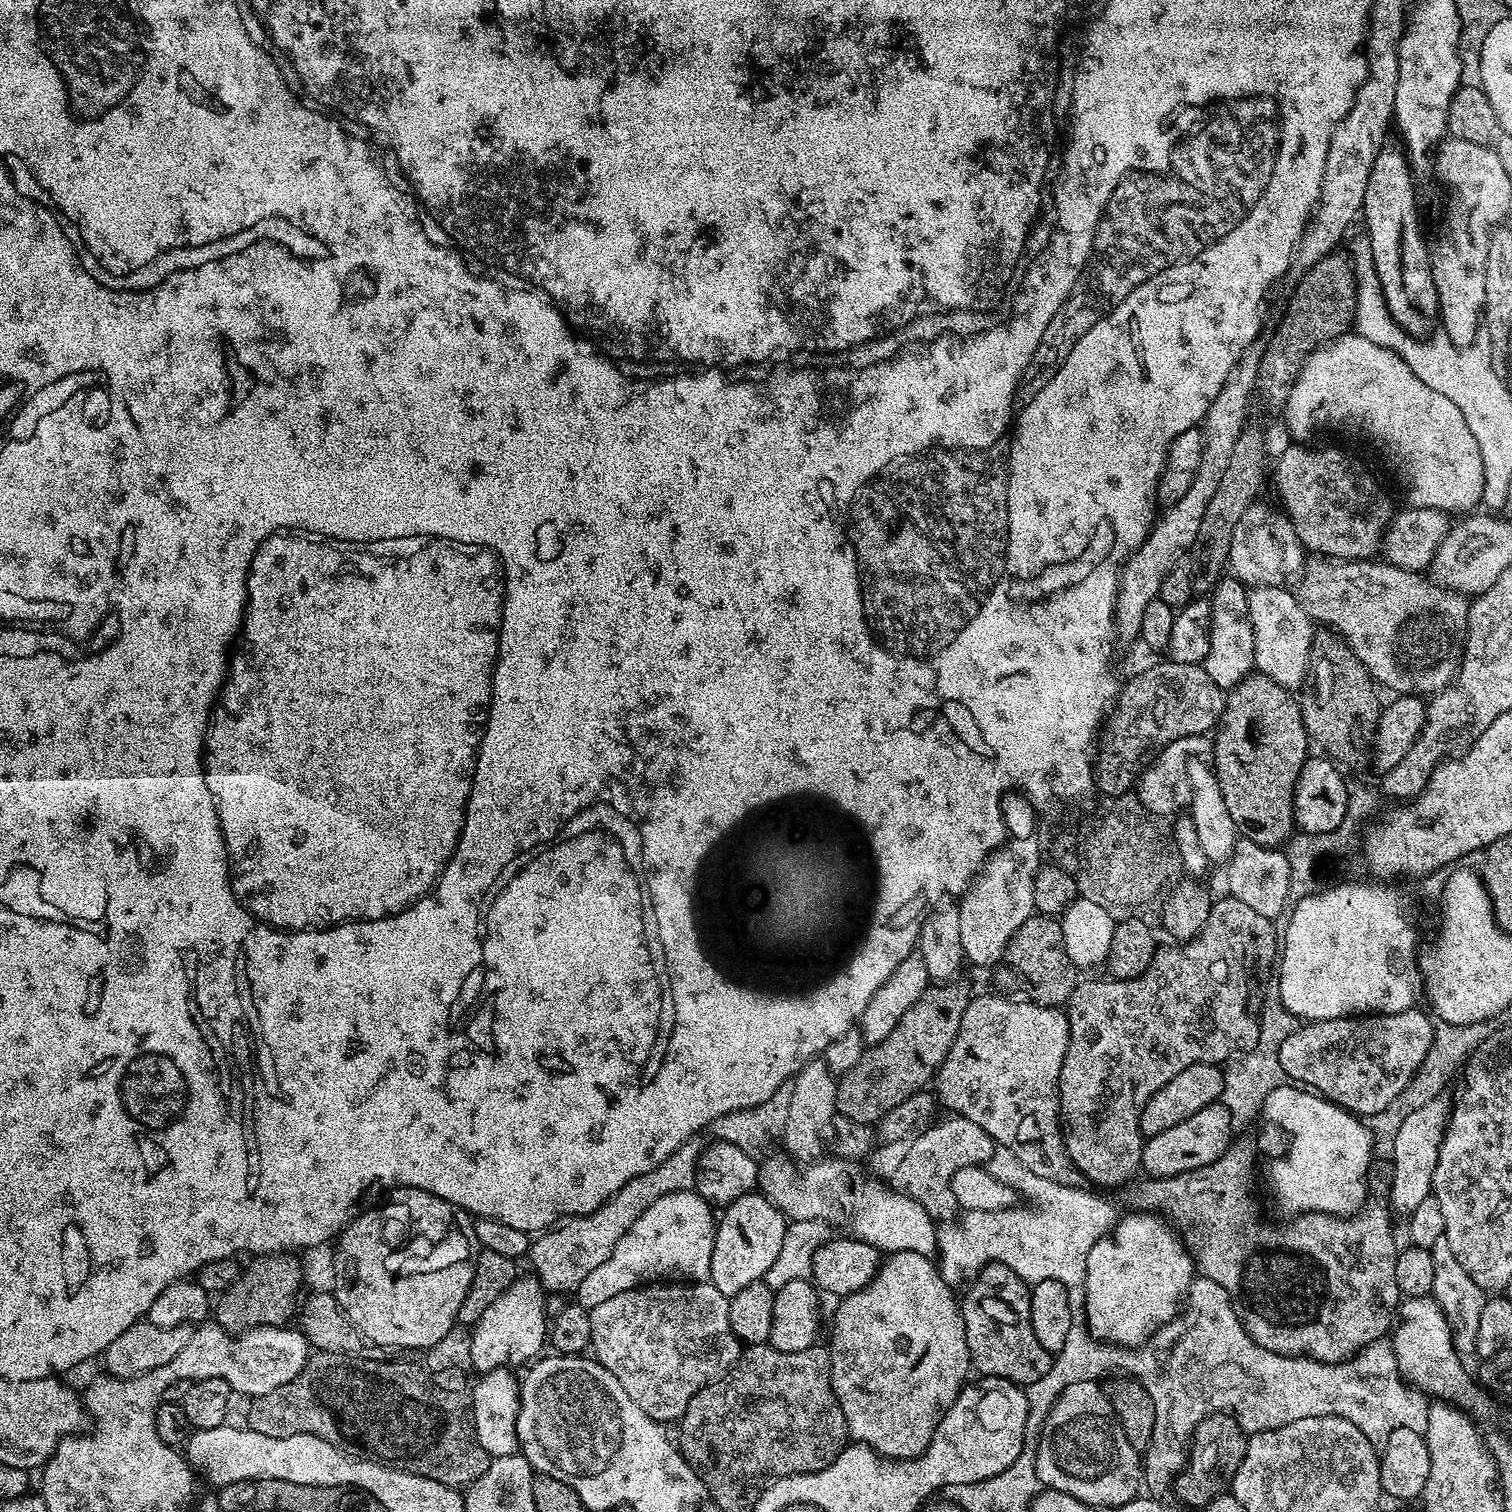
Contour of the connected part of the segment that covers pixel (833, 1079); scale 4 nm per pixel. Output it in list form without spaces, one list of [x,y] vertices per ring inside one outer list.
[[[823,1059],[808,1061],[800,1067],[800,1071],[792,1077],[794,1094],[791,1095],[790,1110],[787,1111],[782,1141],[788,1149],[787,1155],[796,1162],[815,1162],[825,1155],[824,1135],[829,1135],[832,1118],[836,1111],[837,1077],[829,1072]]]

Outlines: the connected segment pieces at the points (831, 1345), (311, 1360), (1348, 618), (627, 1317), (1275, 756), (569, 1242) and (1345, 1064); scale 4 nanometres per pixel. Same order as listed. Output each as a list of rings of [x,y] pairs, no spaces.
[[[894,1252],[883,1257],[880,1269],[876,1271],[876,1277],[862,1290],[843,1297],[832,1316],[832,1337],[826,1341],[826,1347],[830,1354],[830,1374],[832,1375],[832,1389],[838,1398],[838,1406],[842,1406],[842,1414],[846,1418],[849,1437],[855,1443],[870,1446],[878,1455],[890,1460],[913,1460],[926,1450],[930,1438],[934,1438],[934,1430],[938,1422],[950,1410],[950,1406],[958,1398],[958,1394],[964,1389],[969,1379],[968,1372],[972,1368],[970,1350],[966,1346],[966,1326],[960,1316],[960,1300],[954,1293],[953,1285],[948,1284],[942,1278],[939,1267],[934,1263],[933,1257],[923,1256],[917,1252]]]
[[[457,1326],[450,1330],[450,1334],[446,1334],[446,1338],[442,1338],[442,1342],[413,1355],[416,1356],[413,1360],[396,1361],[395,1358],[367,1360],[361,1356],[347,1356],[344,1352],[313,1351],[308,1357],[306,1366],[298,1374],[298,1378],[286,1382],[286,1386],[278,1386],[278,1390],[270,1390],[270,1394],[255,1397],[249,1403],[252,1405],[248,1408],[246,1427],[258,1434],[266,1434],[266,1438],[290,1438],[294,1434],[314,1434],[334,1446],[344,1448],[347,1452],[367,1456],[368,1459],[376,1460],[389,1468],[400,1468],[410,1474],[425,1476],[434,1482],[442,1482],[457,1490],[467,1489],[468,1485],[474,1483],[478,1478],[482,1478],[482,1474],[486,1474],[490,1463],[490,1457],[486,1454],[486,1450],[482,1450],[482,1446],[476,1437],[476,1427],[472,1425],[472,1384],[470,1379],[468,1380],[468,1372],[473,1371],[472,1359],[470,1358],[471,1341],[471,1331],[467,1327]]]
[[[1312,558],[1298,577],[1300,585],[1294,588],[1294,595],[1313,622],[1335,632],[1347,642],[1350,650],[1381,689],[1389,688],[1392,694],[1401,696],[1428,698],[1452,683],[1460,669],[1470,600],[1453,588],[1442,588],[1435,580],[1428,578],[1424,581],[1424,578],[1419,572],[1402,570],[1376,558]]]
[[[664,1282],[659,1286],[637,1286],[634,1289],[626,1290],[625,1293],[616,1294],[614,1297],[606,1299],[589,1311],[590,1330],[592,1331],[591,1351],[596,1351],[593,1352],[595,1359],[599,1360],[600,1365],[606,1370],[610,1370],[610,1374],[614,1374],[614,1378],[618,1378],[618,1382],[622,1382],[622,1390],[626,1390],[626,1394],[630,1394],[630,1398],[634,1398],[637,1406],[651,1420],[679,1421],[686,1410],[686,1406],[690,1406],[690,1398],[694,1398],[694,1394],[698,1394],[698,1390],[702,1390],[707,1384],[719,1380],[740,1359],[742,1343],[735,1336],[734,1330],[731,1329],[728,1303],[729,1297],[724,1296],[722,1290],[715,1288],[711,1282]]]
[[[1249,674],[1227,693],[1224,712],[1215,734],[1216,744],[1214,740],[1210,748],[1210,764],[1216,773],[1222,798],[1226,801],[1226,810],[1230,810],[1230,818],[1234,818],[1237,833],[1243,839],[1252,840],[1267,848],[1280,848],[1296,828],[1292,809],[1294,790],[1302,766],[1310,759],[1308,731],[1302,722],[1297,697],[1289,689],[1278,686],[1278,682],[1268,676]]]
[[[689,1142],[674,1150],[674,1154],[670,1154],[664,1163],[657,1164],[645,1175],[636,1177],[636,1200],[631,1196],[631,1191],[617,1192],[597,1212],[592,1212],[589,1216],[567,1217],[559,1224],[541,1231],[531,1241],[530,1261],[532,1260],[533,1268],[531,1271],[544,1287],[545,1293],[571,1293],[582,1282],[582,1278],[586,1278],[586,1274],[590,1274],[597,1266],[602,1266],[606,1258],[610,1258],[614,1246],[618,1246],[618,1238],[629,1232],[633,1222],[646,1211],[651,1201],[671,1192],[691,1189],[696,1183],[701,1151],[701,1145]]]
[[[1413,1006],[1393,1016],[1369,1014],[1301,1023],[1285,1041],[1281,1042],[1282,1070],[1288,1075],[1289,1081],[1323,1096],[1350,1113],[1361,1118],[1378,1114],[1386,1110],[1386,1106],[1390,1106],[1390,1102],[1394,1102],[1394,1098],[1398,1098],[1402,1090],[1406,1090],[1432,1045],[1433,1017],[1427,1011],[1419,1012],[1418,1009],[1419,1007]]]

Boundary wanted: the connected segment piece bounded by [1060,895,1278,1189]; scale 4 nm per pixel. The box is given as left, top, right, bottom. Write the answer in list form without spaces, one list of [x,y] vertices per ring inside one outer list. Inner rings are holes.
[[[1229,895],[1223,899],[1213,903],[1210,918],[1194,939],[1172,946],[1176,948],[1161,947],[1139,976],[1129,980],[1081,979],[1070,994],[1066,1005],[1070,1042],[1060,1071],[1060,1126],[1069,1158],[1081,1177],[1093,1180],[1097,1189],[1127,1185],[1135,1172],[1141,1171],[1145,1137],[1140,1130],[1140,1115],[1146,1102],[1174,1074],[1182,1074],[1186,1066],[1195,1064],[1223,1065],[1237,1053],[1254,1050],[1259,1042],[1260,968],[1273,971],[1278,929],[1246,902]]]

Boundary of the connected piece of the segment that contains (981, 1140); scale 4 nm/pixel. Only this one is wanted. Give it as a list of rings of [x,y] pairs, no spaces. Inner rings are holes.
[[[955,1114],[947,1118],[949,1120],[940,1120],[937,1124],[929,1123],[921,1127],[907,1141],[908,1149],[901,1154],[900,1161],[892,1172],[893,1181],[891,1180],[896,1191],[904,1192],[914,1202],[918,1202],[937,1222],[951,1221],[957,1215],[958,1205],[950,1190],[954,1174],[966,1166],[987,1165],[994,1151],[994,1142],[990,1134],[982,1130],[982,1126],[970,1122],[970,1118]]]

